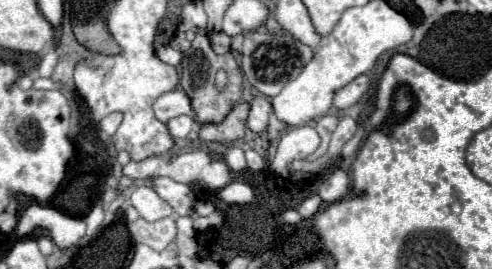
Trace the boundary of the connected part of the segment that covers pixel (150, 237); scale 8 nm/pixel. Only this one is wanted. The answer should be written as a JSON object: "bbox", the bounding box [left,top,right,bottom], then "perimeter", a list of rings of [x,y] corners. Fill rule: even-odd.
{"bbox":[128,217,176,251],"perimeter":[[[164,217],[152,223],[146,219],[138,219],[128,225],[128,231],[136,243],[144,243],[156,251],[162,251],[176,237],[176,221],[172,217]]]}

